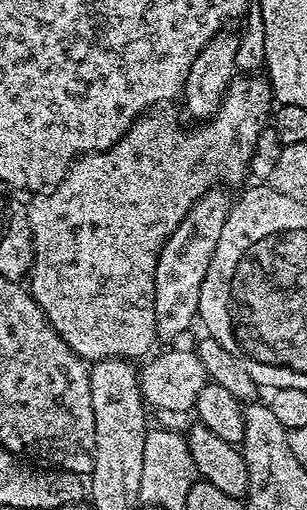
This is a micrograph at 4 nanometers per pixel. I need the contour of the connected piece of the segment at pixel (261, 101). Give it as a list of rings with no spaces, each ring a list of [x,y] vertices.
[[[234,76],[233,82],[227,87],[225,97],[221,101],[219,111],[215,111],[212,119],[198,124],[197,129],[184,129],[181,125],[173,125],[169,117],[164,117],[161,111],[153,111],[144,117],[138,117],[137,122],[123,134],[119,140],[107,151],[102,153],[87,153],[78,157],[73,166],[69,168],[68,175],[54,185],[48,191],[42,191],[28,202],[29,222],[31,223],[31,235],[33,236],[33,268],[27,274],[27,288],[39,303],[43,315],[55,327],[55,331],[79,355],[82,361],[92,363],[102,361],[108,357],[124,357],[126,359],[144,358],[152,345],[157,341],[157,328],[155,327],[155,267],[159,259],[159,251],[163,243],[183,223],[187,211],[191,211],[193,203],[206,192],[218,187],[230,187],[237,185],[241,180],[249,177],[249,164],[251,163],[251,151],[255,151],[255,142],[259,135],[270,124],[271,110],[274,108],[273,88],[264,76],[241,77]]]

